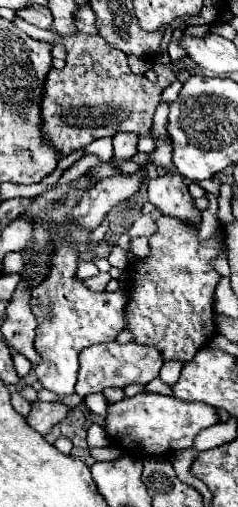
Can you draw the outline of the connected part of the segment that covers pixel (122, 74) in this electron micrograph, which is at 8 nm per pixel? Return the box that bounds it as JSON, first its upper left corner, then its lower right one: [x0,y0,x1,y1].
[43,35,177,157]

